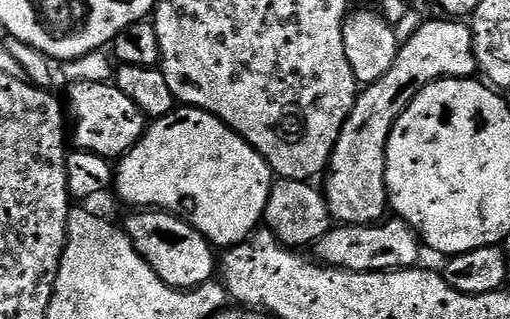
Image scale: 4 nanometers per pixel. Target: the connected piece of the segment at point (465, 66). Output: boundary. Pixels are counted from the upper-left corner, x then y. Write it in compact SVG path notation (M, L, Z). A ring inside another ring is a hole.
M439 16L436 22L423 22L407 39L402 39L392 67L375 83L364 85L355 95L353 112L341 128L341 136L331 153L331 163L327 166L325 193L327 207L332 219L345 226L374 226L386 219L389 214L387 201L387 141L405 108L431 82L438 78L469 78L476 73L473 36L470 25L463 20L452 20Z

